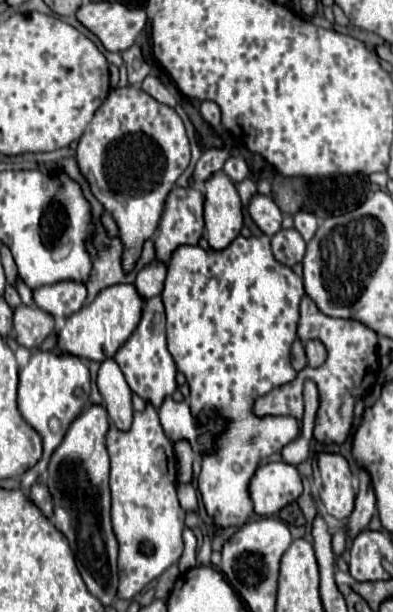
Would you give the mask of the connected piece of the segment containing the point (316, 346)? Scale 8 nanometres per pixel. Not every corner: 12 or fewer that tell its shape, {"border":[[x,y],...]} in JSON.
{"border":[[320,340],[306,342],[308,366],[318,368],[326,360]]}

